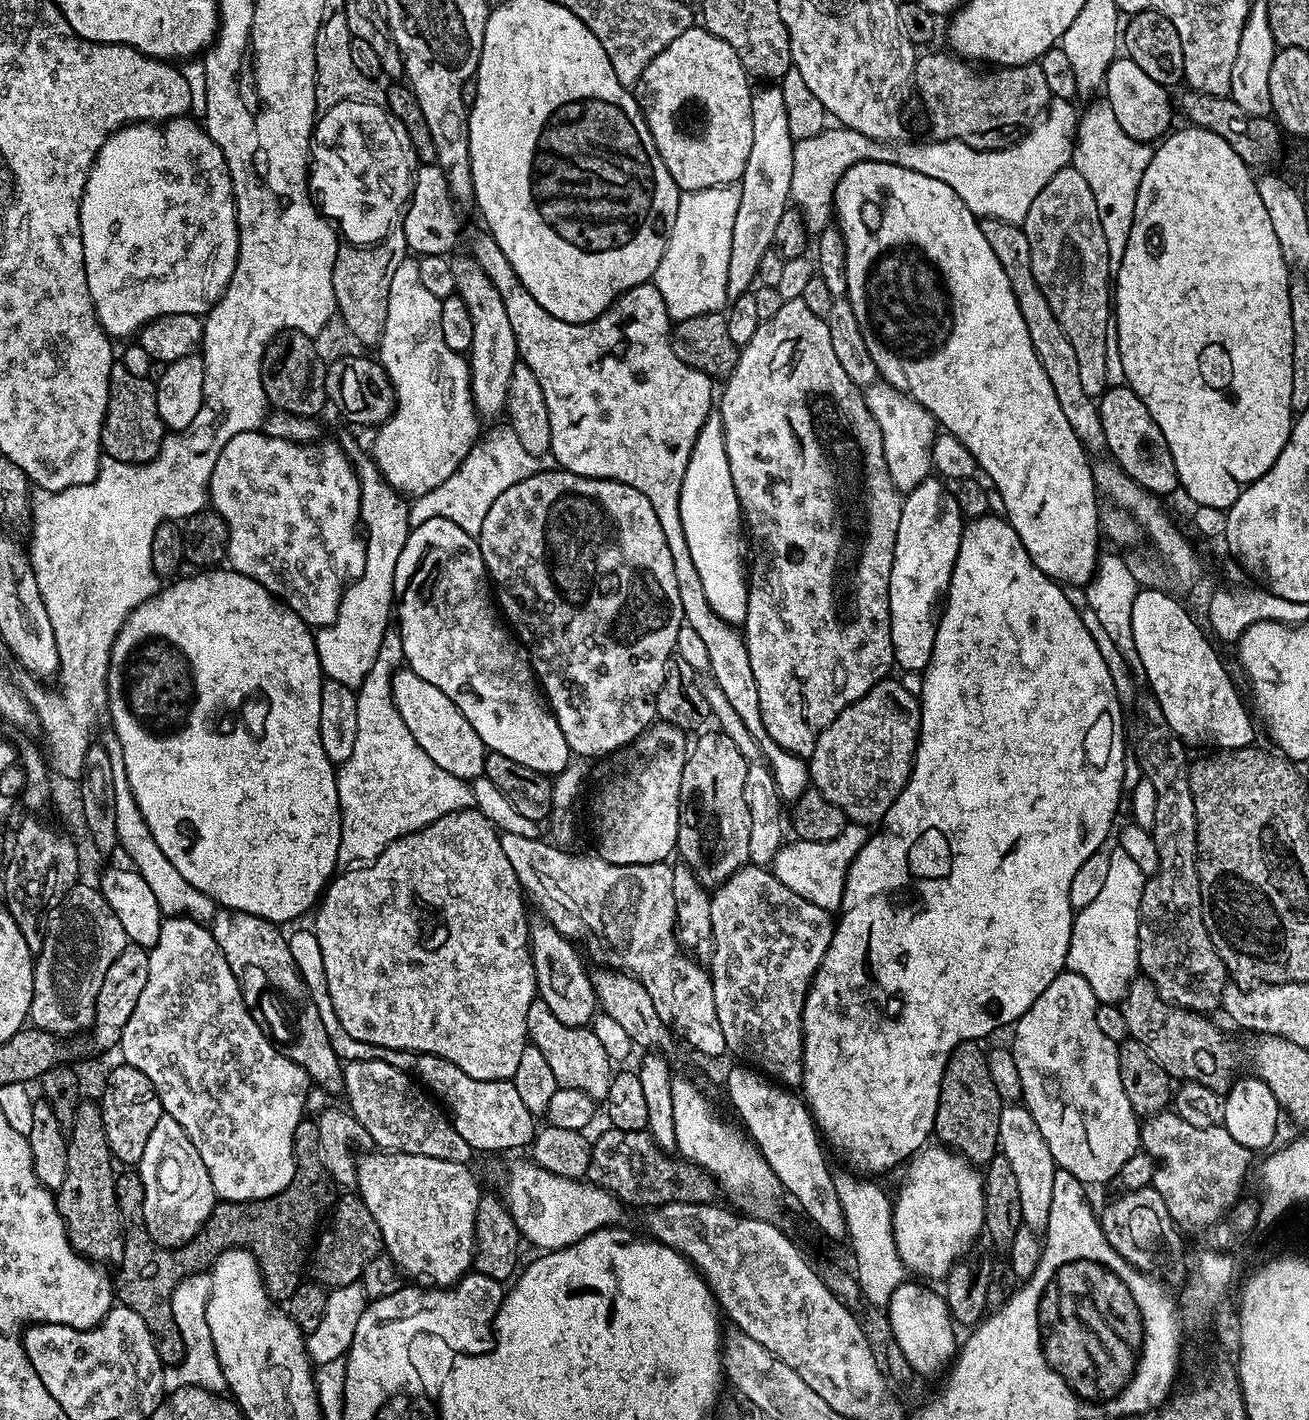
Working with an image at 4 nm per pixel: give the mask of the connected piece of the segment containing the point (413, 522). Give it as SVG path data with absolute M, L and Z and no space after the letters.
M502 424L502 427L490 431L485 437L483 435L472 445L458 470L446 478L445 482L411 501L408 507L409 527L417 528L431 518L438 517L454 522L471 536L477 537L482 530L487 511L503 491L538 472L553 471L556 467L556 459L550 452L543 456L530 454L530 450L523 448L512 428Z

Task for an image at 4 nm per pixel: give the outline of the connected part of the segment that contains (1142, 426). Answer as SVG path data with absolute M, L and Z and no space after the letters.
M1112 386L1099 397L1098 403L1102 430L1106 434L1106 452L1115 465L1146 492L1158 498L1165 498L1172 491L1177 491L1180 488L1180 479L1174 466L1174 454L1170 454L1170 446L1166 446L1162 430L1158 430L1146 406L1142 406L1142 398L1138 398L1132 388Z

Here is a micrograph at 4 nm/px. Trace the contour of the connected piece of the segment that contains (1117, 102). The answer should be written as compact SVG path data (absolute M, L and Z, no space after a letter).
M1127 54L1117 55L1106 70L1102 92L1114 110L1114 118L1118 118L1118 126L1122 126L1130 138L1141 142L1156 142L1173 127L1174 104L1168 101L1169 89L1154 82L1154 78L1144 73L1142 66L1138 66L1138 62L1131 60Z

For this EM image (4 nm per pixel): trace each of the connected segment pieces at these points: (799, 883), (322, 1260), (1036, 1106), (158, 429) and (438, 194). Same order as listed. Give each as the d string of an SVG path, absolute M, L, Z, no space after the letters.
M845 823L842 834L833 840L802 840L793 839L793 844L785 843L777 850L770 863L770 871L783 885L827 910L839 909L844 893L844 883L848 867L868 841L870 832L865 825Z
M359 1193L337 1197L328 1226L319 1233L310 1256L310 1274L321 1287L327 1289L352 1285L360 1279L360 1274L374 1257L383 1249L381 1231L373 1214L367 1209Z
M1065 970L1054 978L1054 982L1050 982L1050 986L1046 986L1046 990L1042 990L1038 1002L1034 1002L1034 1006L1030 1006L1030 1010L1026 1010L1026 1014L1022 1014L1022 1018L1016 1021L1011 1029L1013 1032L1012 1043L1010 1043L1014 1063L1018 1070L1018 1078L1021 1079L1024 1107L1032 1115L1034 1122L1038 1122L1038 1130L1042 1130L1042 1138L1046 1138L1046 1146L1050 1146L1050 1154L1054 1158L1057 1168L1074 1174L1074 1178L1078 1178L1085 1186L1104 1184L1107 1180L1115 1181L1119 1177L1122 1166L1126 1166L1126 1162L1130 1162L1130 1158L1141 1151L1141 1121L1126 1098L1126 1090L1122 1090L1122 1074L1118 1074L1118 1054L1116 1053L1118 1044L1102 1034L1098 1023L1095 1022L1096 1008L1097 1002L1094 998L1094 990L1090 990L1090 982L1086 982L1086 978L1082 978L1078 974Z
M120 362L113 363L108 383L108 405L100 435L104 456L113 456L127 464L145 464L158 454L166 429L158 414L156 386L146 377L131 375Z
M420 164L415 169L412 181L412 195L404 210L404 233L409 249L420 256L448 256L451 248L460 240L460 216L456 213L457 201L450 194L450 186L446 182L440 165Z

